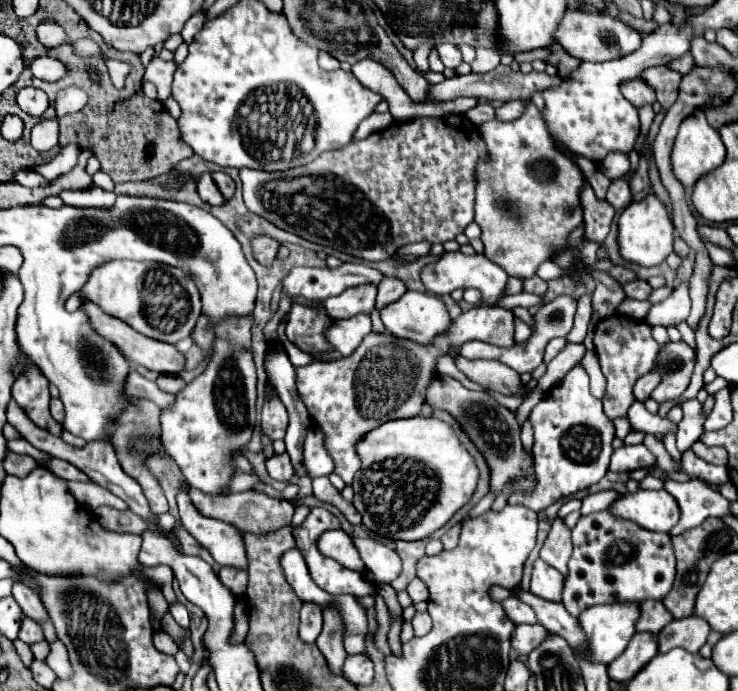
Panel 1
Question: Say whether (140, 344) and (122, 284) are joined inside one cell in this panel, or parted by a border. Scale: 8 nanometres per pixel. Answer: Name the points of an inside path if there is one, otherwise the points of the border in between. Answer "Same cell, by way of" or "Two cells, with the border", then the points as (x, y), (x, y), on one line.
Two cells, with the border (112, 316), (121, 319), (124, 323), (130, 325), (132, 329), (138, 331), (138, 333), (146, 335), (150, 339), (160, 341)

